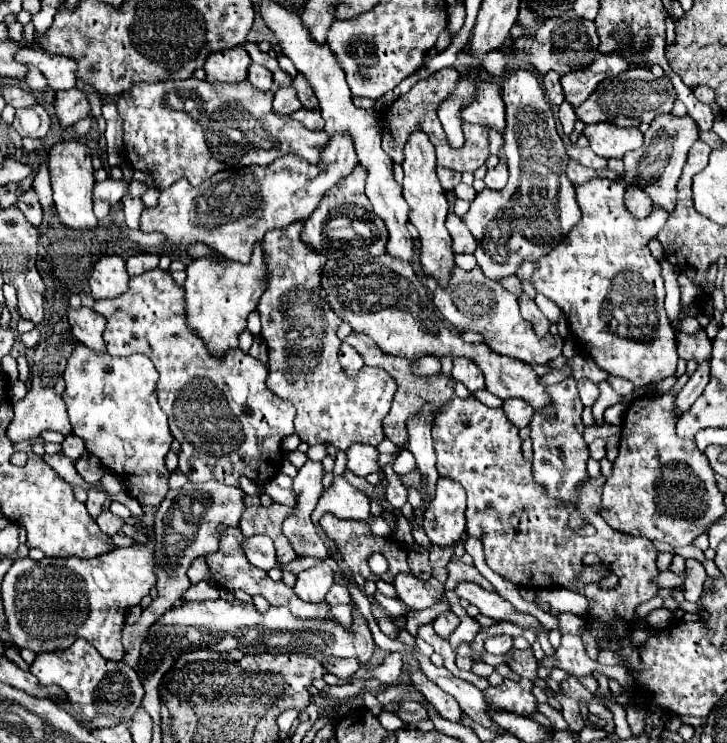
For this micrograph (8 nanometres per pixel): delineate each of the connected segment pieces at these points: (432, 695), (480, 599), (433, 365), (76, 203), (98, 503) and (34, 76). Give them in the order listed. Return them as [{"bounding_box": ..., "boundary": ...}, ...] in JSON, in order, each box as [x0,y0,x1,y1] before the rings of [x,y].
[{"bounding_box":[409,669,461,723],"boundary":[[[413,669],[409,673],[409,683],[437,709],[437,713],[443,719],[449,719],[455,723],[461,719],[461,709],[457,707],[457,701],[453,697],[445,695],[445,691],[441,691],[435,683],[429,683],[429,679],[425,679],[421,669]]]},{"bounding_box":[455,583,549,635],"boundary":[[[459,583],[455,587],[455,593],[457,593],[457,597],[467,599],[471,605],[477,605],[483,615],[487,615],[495,621],[511,621],[519,627],[535,631],[537,635],[541,631],[549,633],[549,629],[545,629],[537,619],[533,619],[533,615],[515,611],[513,605],[509,601],[505,601],[501,595],[497,595],[495,591],[487,591],[477,583]]]},{"bounding_box":[411,355,441,376],"boundary":[[[433,355],[421,357],[418,362],[411,366],[413,373],[417,376],[431,376],[441,372],[441,362]]]},{"bounding_box":[49,141,99,231],"boundary":[[[61,141],[51,147],[49,151],[49,171],[51,171],[51,185],[53,185],[53,203],[57,219],[69,227],[79,231],[89,231],[99,225],[93,213],[93,165],[89,147],[81,141]]]},{"bounding_box":[87,485,105,519],"boundary":[[[95,485],[87,491],[87,511],[89,515],[95,519],[99,513],[101,513],[101,507],[105,503],[105,491],[97,489]]]},{"bounding_box":[25,67,47,91],"boundary":[[[27,67],[27,69],[29,69],[29,75],[27,75],[27,79],[25,79],[27,87],[29,87],[31,91],[43,91],[43,89],[47,87],[47,79],[37,71],[37,67]]]}]

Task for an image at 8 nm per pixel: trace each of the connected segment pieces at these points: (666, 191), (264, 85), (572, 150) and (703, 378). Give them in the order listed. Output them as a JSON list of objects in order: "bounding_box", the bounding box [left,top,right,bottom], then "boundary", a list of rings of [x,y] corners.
[{"bounding_box":[623,115,699,211],"boundary":[[[657,115],[653,119],[651,127],[645,133],[645,143],[641,149],[631,151],[623,157],[625,161],[625,181],[627,183],[637,183],[651,199],[653,203],[661,205],[667,211],[673,211],[675,207],[675,197],[677,197],[677,181],[681,175],[681,169],[687,161],[687,153],[691,145],[699,139],[699,127],[691,115]]]},{"bounding_box":[247,63,273,91],"boundary":[[[251,63],[249,65],[247,81],[251,81],[251,85],[257,87],[257,89],[261,89],[261,91],[269,91],[271,89],[271,83],[273,83],[273,75],[271,75],[271,71],[267,67],[257,65],[257,63]]]},{"bounding_box":[567,145,607,169],"boundary":[[[571,145],[571,147],[567,149],[567,155],[569,155],[573,161],[577,161],[579,165],[583,165],[583,167],[605,169],[605,165],[607,165],[607,161],[601,159],[601,157],[597,157],[597,155],[593,155],[593,151],[589,151],[589,147],[579,149],[577,145]]]},{"bounding_box":[675,363,709,415],"boundary":[[[701,363],[699,367],[697,367],[697,371],[695,371],[695,375],[687,381],[687,385],[677,393],[677,397],[675,397],[675,415],[683,415],[691,405],[693,405],[693,401],[701,395],[701,391],[705,389],[705,385],[707,385],[707,381],[709,381],[709,363]]]}]

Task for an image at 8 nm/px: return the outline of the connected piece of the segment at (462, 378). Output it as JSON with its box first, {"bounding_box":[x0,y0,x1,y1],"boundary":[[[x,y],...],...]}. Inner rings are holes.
{"bounding_box":[453,359,485,393],"boundary":[[[455,359],[453,361],[453,379],[463,383],[471,393],[479,391],[485,387],[485,381],[483,381],[483,375],[481,371],[477,371],[477,367],[473,367],[473,363],[469,363],[469,359]]]}

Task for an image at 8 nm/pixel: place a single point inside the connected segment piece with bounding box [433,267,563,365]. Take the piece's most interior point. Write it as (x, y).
(471, 302)

